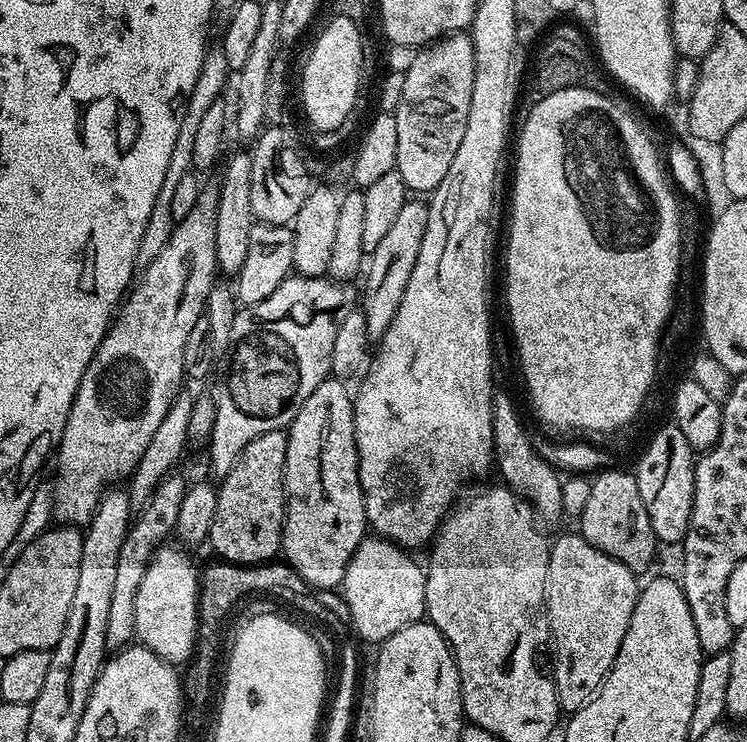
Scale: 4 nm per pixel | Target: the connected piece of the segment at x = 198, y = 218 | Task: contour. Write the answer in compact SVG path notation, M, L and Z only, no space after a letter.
M201 187L190 214L179 220L162 252L139 273L134 287L117 311L107 336L102 338L90 366L86 366L86 374L82 374L76 400L70 406L68 421L54 456L56 484L51 485L52 511L61 525L87 525L106 489L120 482L123 476L124 479L131 477L146 446L150 446L150 438L154 438L162 418L166 418L166 410L170 410L176 397L181 395L180 383L186 380L186 338L190 338L190 330L194 330L196 323L205 315L211 288L218 283L214 230L219 197L219 187Z

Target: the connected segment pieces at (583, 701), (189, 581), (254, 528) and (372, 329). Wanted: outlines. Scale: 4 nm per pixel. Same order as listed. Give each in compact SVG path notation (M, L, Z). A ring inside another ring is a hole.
M573 534L573 536L560 536L555 541L554 539L550 544L550 551L548 554L548 569L546 570L546 590L544 591L544 595L546 597L546 615L548 618L548 627L550 629L550 640L554 645L554 652L556 648L556 668L554 664L554 679L556 682L556 698L560 702L560 707L563 709L565 713L571 714L578 711L582 706L586 706L589 702L591 702L593 696L595 696L596 691L600 688L600 685L604 683L605 678L608 677L608 671L612 668L612 663L614 662L614 658L618 654L618 650L622 646L622 638L626 638L626 626L630 626L630 614L634 614L634 602L636 601L636 593L638 591L638 583L636 584L636 580L638 580L637 573L632 572L626 566L622 566L622 562L618 562L614 558L610 558L610 554L602 554L602 550L598 550L594 546L590 546L590 542L586 542L583 536L579 534Z
M161 546L152 555L152 565L142 577L142 586L138 586L138 598L134 598L135 639L167 664L184 666L197 650L198 572L192 569L191 555L183 547L168 547Z
M270 430L270 434L258 434L242 454L238 454L238 462L222 477L218 484L216 497L218 506L214 510L214 526L210 526L207 543L217 552L219 559L242 565L261 565L271 561L272 556L281 551L284 539L284 467L286 466L286 446L288 434L284 430Z
M420 198L405 200L402 211L394 217L389 232L382 237L382 242L371 252L366 264L364 292L362 288L362 310L366 314L366 330L369 337L379 338L390 326L398 305L402 303L402 294L410 283L410 273L414 271L414 262L418 262L418 250L422 250L422 238L426 238L428 204Z

